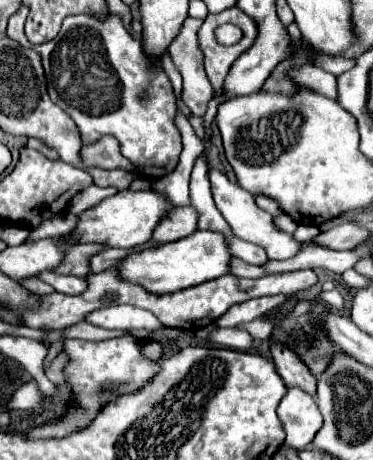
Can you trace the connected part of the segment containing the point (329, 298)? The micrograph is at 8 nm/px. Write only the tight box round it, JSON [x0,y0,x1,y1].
[318,288,344,310]

